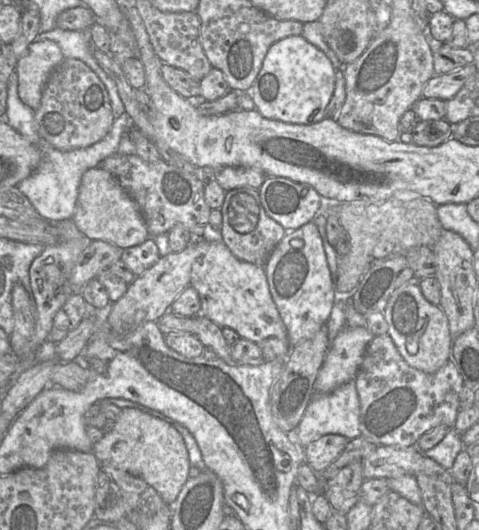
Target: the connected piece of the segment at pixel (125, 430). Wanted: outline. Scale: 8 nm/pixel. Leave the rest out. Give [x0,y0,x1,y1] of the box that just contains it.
[92,408,190,505]

